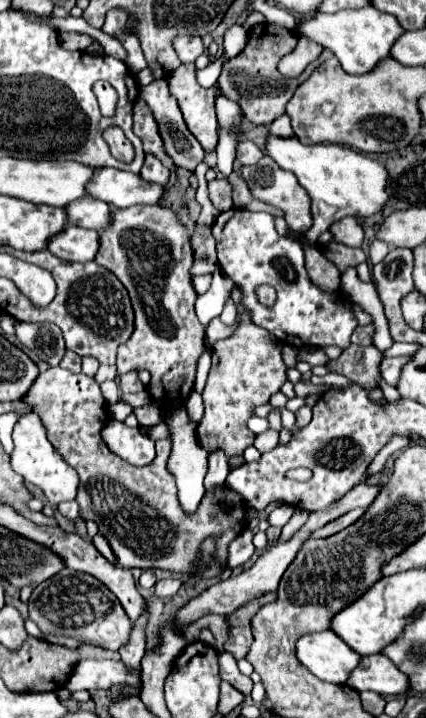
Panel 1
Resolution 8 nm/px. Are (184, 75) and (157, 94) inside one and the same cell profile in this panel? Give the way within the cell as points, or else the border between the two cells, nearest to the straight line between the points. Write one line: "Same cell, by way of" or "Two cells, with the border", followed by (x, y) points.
Two cells, with the border (165, 79), (168, 84), (169, 94), (177, 101), (189, 132), (193, 134), (206, 153)

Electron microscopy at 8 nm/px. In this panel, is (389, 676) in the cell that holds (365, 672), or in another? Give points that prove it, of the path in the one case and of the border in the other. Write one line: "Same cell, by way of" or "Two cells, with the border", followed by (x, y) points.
Same cell, by way of (377, 673)

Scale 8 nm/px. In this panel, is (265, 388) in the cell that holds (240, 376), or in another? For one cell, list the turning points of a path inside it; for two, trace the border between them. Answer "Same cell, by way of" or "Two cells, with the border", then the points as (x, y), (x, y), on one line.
Same cell, by way of (254, 382)

